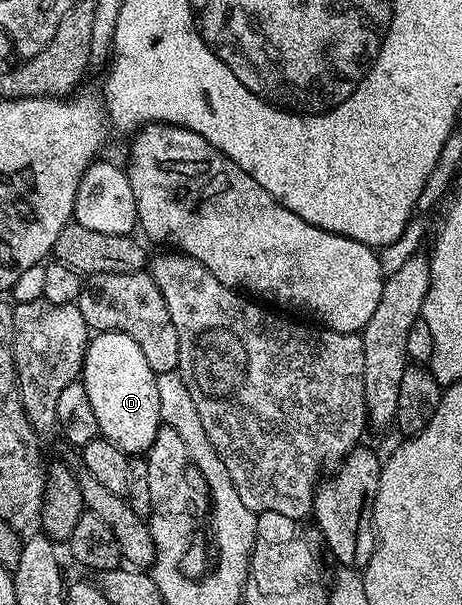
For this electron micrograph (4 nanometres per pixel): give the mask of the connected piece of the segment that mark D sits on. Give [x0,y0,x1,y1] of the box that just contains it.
[82,333,162,454]

